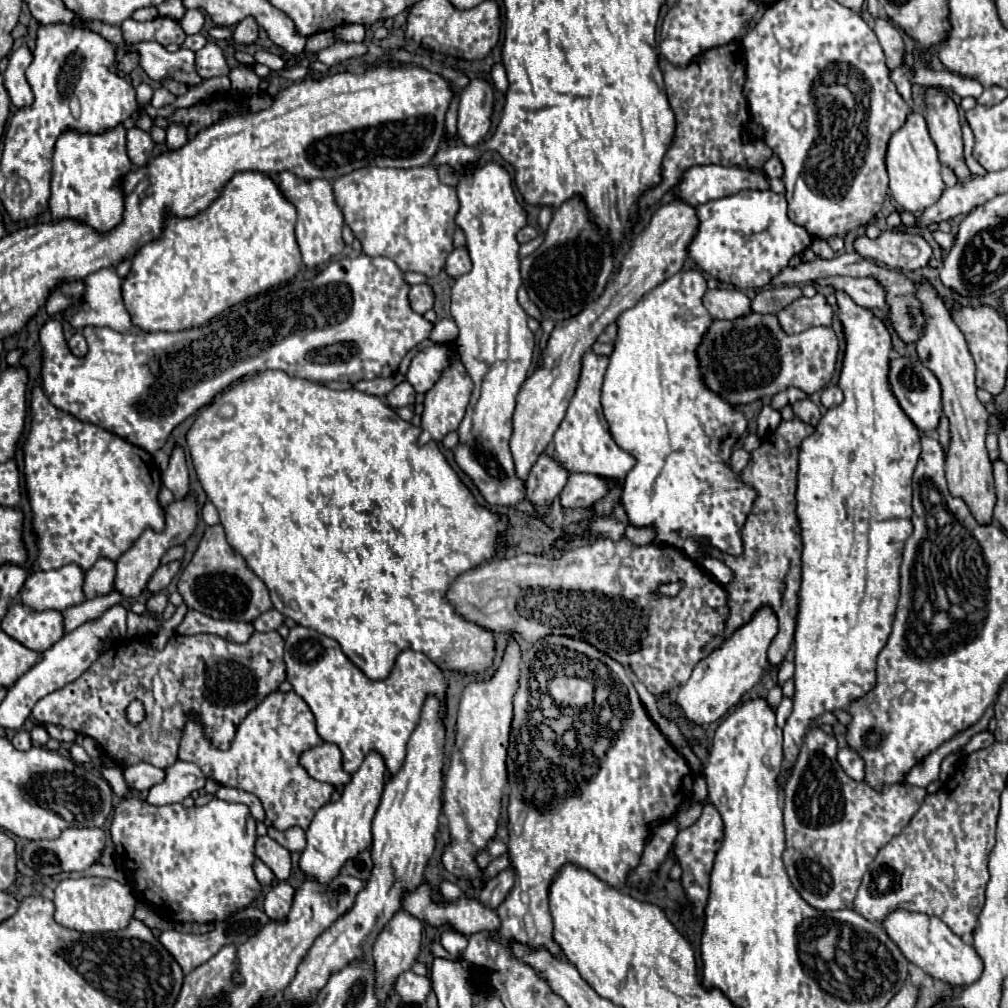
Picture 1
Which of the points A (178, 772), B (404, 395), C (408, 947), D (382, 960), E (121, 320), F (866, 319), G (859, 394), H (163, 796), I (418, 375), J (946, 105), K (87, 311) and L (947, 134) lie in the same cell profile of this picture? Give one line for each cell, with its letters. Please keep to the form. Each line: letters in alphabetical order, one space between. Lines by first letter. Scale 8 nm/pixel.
A H
B
C D
E K
F G
I
J L

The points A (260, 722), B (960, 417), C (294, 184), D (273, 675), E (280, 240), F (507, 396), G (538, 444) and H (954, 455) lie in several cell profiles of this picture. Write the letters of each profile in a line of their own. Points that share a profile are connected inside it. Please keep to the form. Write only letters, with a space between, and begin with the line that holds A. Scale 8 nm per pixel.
A
B H
C
D
E
F
G

